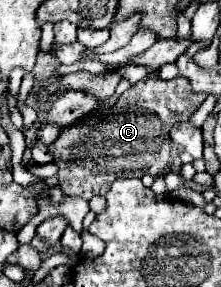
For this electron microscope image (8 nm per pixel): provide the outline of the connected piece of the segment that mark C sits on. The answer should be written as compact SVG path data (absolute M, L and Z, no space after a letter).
M175 76L173 80L161 80L161 78L145 78L137 82L133 88L123 92L119 100L113 104L113 108L105 108L99 104L97 110L91 114L83 116L79 122L61 128L59 138L63 136L63 148L51 146L53 152L53 164L57 164L59 172L59 182L57 186L61 188L63 194L77 194L83 198L91 198L95 194L105 194L109 186L119 180L119 178L141 178L143 174L151 176L161 176L171 162L169 154L169 130L173 128L175 122L188 121L191 114L199 108L199 104L205 100L205 94L195 94L191 90L191 84L187 84L187 78Z

